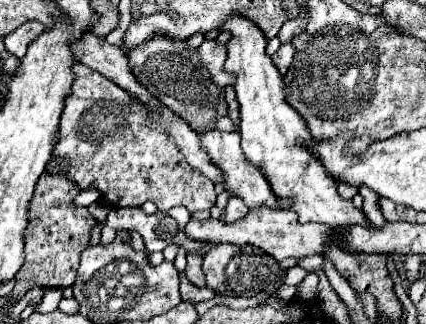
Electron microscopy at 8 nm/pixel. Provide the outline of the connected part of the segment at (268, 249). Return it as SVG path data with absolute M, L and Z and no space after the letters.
M257 207L255 211L249 211L243 219L235 223L223 223L221 219L189 219L185 227L185 235L189 239L201 241L201 243L235 243L235 245L255 245L261 247L265 253L273 255L277 261L283 261L287 257L303 257L303 255L313 255L313 253L323 253L323 247L327 245L327 235L333 233L327 225L317 225L317 223L305 223L301 225L297 221L295 211L291 209L269 209L269 207Z

